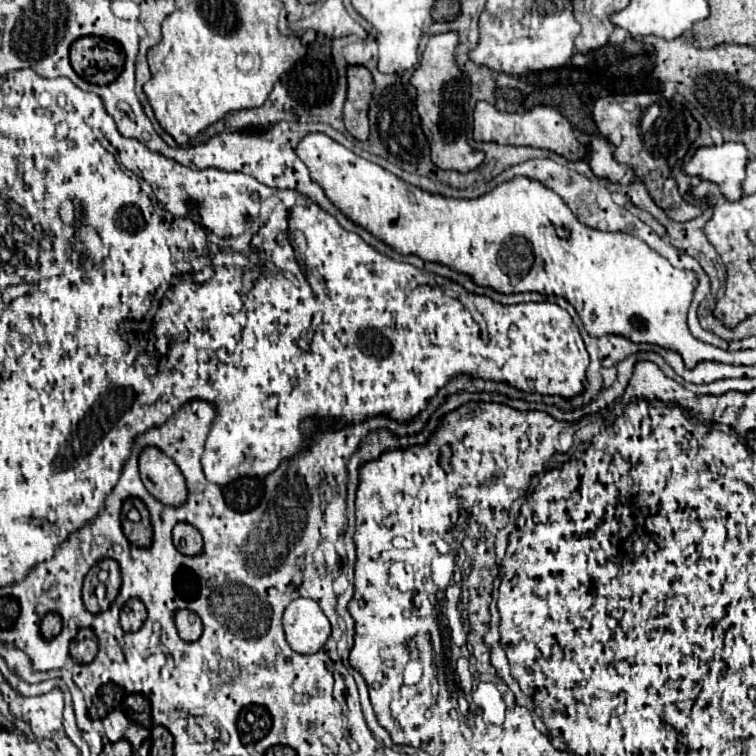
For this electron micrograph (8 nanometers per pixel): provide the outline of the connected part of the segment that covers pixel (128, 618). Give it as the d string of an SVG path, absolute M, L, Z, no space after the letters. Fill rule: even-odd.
M130 598L120 610L120 624L126 632L136 632L146 620L146 608L138 598Z

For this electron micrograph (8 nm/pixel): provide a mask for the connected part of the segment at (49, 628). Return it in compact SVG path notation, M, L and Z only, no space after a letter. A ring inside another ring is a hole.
M48 612L42 618L42 634L44 638L54 638L62 630L62 618L56 612Z

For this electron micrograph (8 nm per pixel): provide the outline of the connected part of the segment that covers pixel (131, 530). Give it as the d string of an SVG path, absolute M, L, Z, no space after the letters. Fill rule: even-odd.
M138 498L132 502L132 506L138 508L138 512L140 512L142 518L140 518L140 522L132 522L132 520L128 520L128 518L124 516L124 518L122 518L122 530L124 530L124 536L130 540L130 544L140 546L140 548L148 548L150 542L152 542L150 514L148 514L144 502L138 500Z

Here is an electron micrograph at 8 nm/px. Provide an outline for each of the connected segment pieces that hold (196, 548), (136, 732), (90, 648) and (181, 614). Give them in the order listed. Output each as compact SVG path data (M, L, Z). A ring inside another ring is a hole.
M178 522L172 530L172 538L174 538L174 546L178 548L178 552L194 556L202 552L202 536L200 532L186 522Z
M130 724L128 730L126 730L126 736L124 736L124 738L132 744L134 750L138 750L140 744L142 744L148 736L150 736L148 728L144 728L144 726L140 726L140 724Z
M82 628L78 630L76 638L70 644L70 656L78 662L78 664L88 664L94 660L98 652L98 640L92 628Z
M178 610L176 612L176 628L178 628L178 634L182 640L186 642L194 642L200 638L202 634L202 620L196 612L190 612L190 610Z

